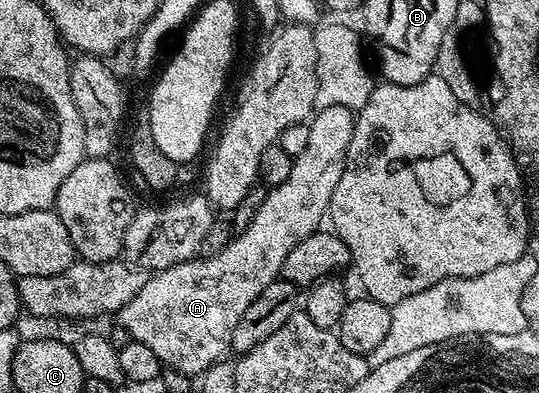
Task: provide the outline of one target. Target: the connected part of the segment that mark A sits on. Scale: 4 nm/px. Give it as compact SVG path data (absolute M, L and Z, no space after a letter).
M341 106L316 109L309 122L309 144L305 144L305 152L294 155L293 172L289 172L285 184L268 189L265 200L251 223L238 231L231 243L217 256L196 257L168 270L152 273L145 288L141 288L137 296L133 296L117 311L118 325L124 326L134 341L147 345L163 361L164 367L171 369L172 366L179 374L196 376L210 370L226 355L223 353L228 353L231 333L233 328L237 328L237 320L241 320L245 308L249 308L249 304L253 304L253 300L261 296L263 289L282 275L285 256L289 256L292 248L305 240L305 236L320 229L319 221L322 218L324 221L331 209L333 188L337 188L337 180L341 180L354 127L355 114L350 109Z

